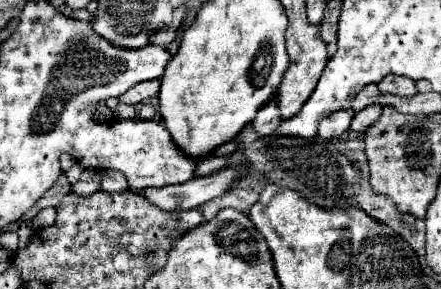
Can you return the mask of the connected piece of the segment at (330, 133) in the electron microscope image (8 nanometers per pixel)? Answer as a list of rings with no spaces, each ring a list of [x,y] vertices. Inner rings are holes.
[[[347,108],[347,110],[337,110],[335,114],[327,116],[321,120],[319,124],[319,136],[321,138],[335,138],[335,136],[341,136],[345,130],[349,130],[349,124],[355,116],[355,110]]]

